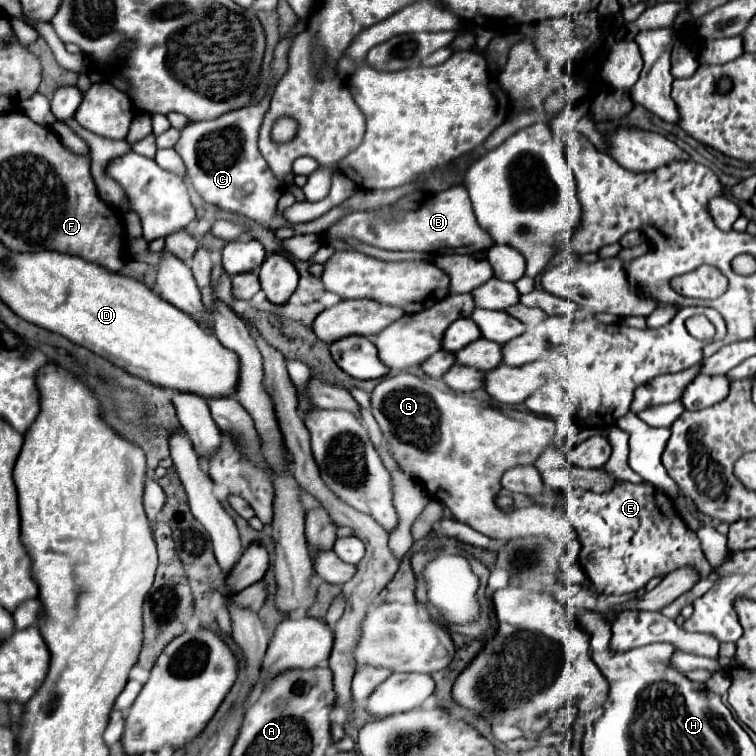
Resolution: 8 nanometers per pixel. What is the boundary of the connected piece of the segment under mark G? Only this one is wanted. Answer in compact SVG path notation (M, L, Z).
M408 372L386 376L380 380L372 396L372 414L380 424L382 434L390 440L396 462L412 478L422 480L424 488L430 494L436 494L432 498L448 506L458 522L472 526L488 538L506 542L528 536L544 536L550 542L564 542L566 546L576 542L574 528L570 528L570 522L562 510L534 508L534 512L502 512L494 504L494 498L502 488L500 478L506 472L506 468L512 468L514 464L534 464L540 452L546 448L546 444L554 438L554 420L532 412L518 412L512 408L490 408L478 402L476 398L446 392Z

